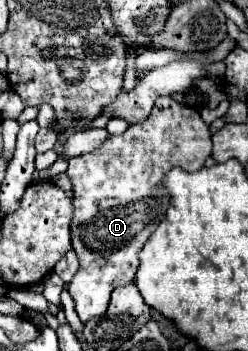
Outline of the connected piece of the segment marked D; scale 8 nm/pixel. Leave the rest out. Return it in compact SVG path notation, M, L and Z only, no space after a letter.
M158 97L146 121L130 125L122 135L108 135L106 141L96 151L68 161L68 177L74 189L74 217L70 223L70 237L72 247L80 259L80 269L70 281L68 291L76 301L76 313L82 323L86 323L92 317L102 317L108 309L110 293L116 287L134 281L136 269L140 265L138 251L144 247L150 233L158 227L158 221L162 221L170 205L168 191L160 187L164 175L172 167L180 167L184 171L202 169L210 151L212 151L210 129L202 121L198 111L176 103L172 97Z

